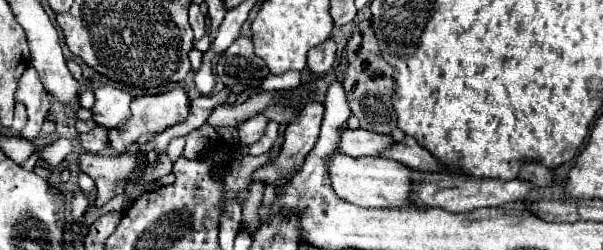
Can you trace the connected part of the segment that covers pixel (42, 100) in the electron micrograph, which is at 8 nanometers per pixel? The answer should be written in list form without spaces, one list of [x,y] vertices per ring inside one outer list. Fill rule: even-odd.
[[[28,66],[28,70],[22,74],[16,94],[18,94],[18,102],[22,102],[28,110],[28,124],[24,126],[20,136],[32,140],[38,136],[38,132],[48,116],[48,110],[50,110],[48,92],[44,90],[34,66]]]

